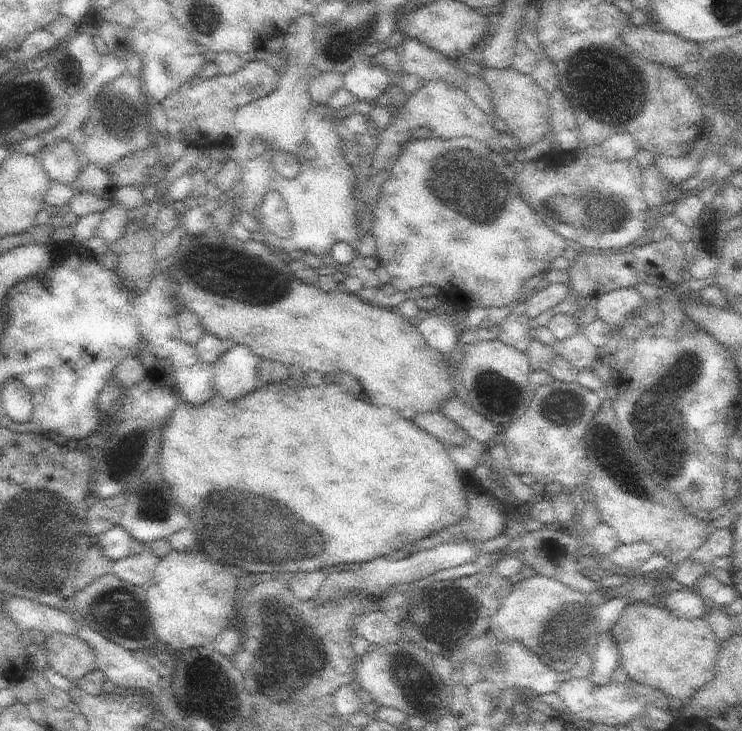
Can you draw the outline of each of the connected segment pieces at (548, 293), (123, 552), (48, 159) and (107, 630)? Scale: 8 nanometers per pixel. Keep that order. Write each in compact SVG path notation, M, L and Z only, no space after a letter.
M543 284L537 290L537 294L527 298L525 314L529 316L529 320L535 322L535 318L541 312L555 310L555 306L559 306L569 294L571 294L571 286L569 284Z
M113 526L105 534L101 534L99 546L103 554L113 562L141 552L153 552L157 558L165 558L169 552L173 552L169 538L161 538L155 542L141 542L135 536L131 536L131 532L127 532L123 526Z
M59 140L59 142L43 148L39 154L41 154L41 166L47 172L47 178L55 180L67 188L73 188L73 184L79 176L79 170L81 170L73 142Z
M113 572L91 582L77 594L77 610L89 628L97 630L97 634L105 636L107 640L127 650L137 652L143 648L153 648L153 644L157 642L155 632L151 628L153 620L151 620L147 600L145 600L145 588L133 586L117 578Z

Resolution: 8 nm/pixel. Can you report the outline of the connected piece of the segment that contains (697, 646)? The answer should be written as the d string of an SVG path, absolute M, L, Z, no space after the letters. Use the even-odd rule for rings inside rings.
M661 594L639 604L625 606L615 626L607 632L613 632L617 638L621 652L619 668L627 674L629 682L653 686L673 698L679 698L683 704L691 702L697 690L709 684L717 674L715 666L723 644L717 640L709 620L679 620L663 606Z

